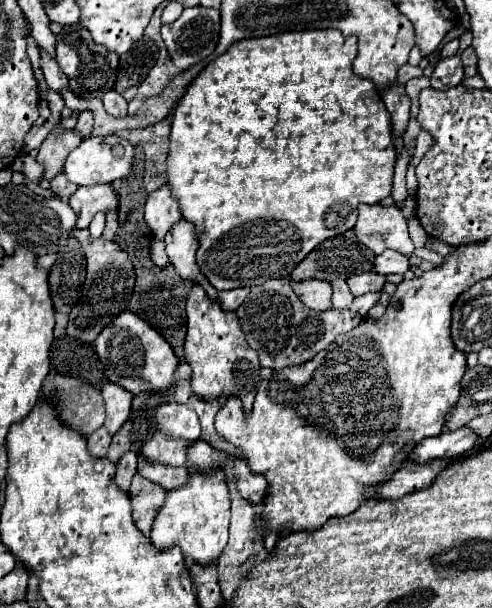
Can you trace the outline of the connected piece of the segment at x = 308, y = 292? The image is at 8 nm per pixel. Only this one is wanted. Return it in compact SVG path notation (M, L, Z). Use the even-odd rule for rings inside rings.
M288 280L296 296L310 306L312 310L326 310L330 308L330 298L332 298L332 288L324 280L304 280L304 282L292 282Z

